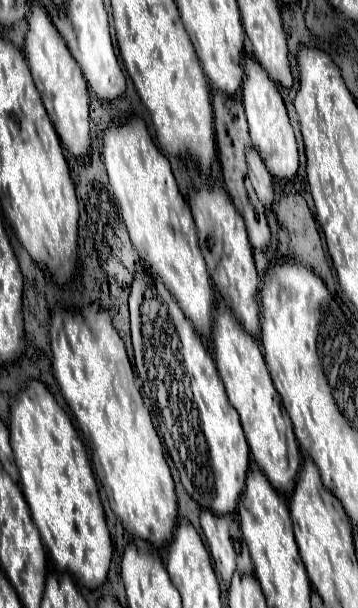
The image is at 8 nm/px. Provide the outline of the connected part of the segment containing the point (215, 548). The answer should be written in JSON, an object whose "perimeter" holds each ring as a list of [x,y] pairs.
{"perimeter":[[[201,511],[201,529],[205,533],[211,559],[219,571],[225,585],[229,585],[231,575],[235,573],[235,549],[233,549],[233,517],[217,517],[211,511]]]}

